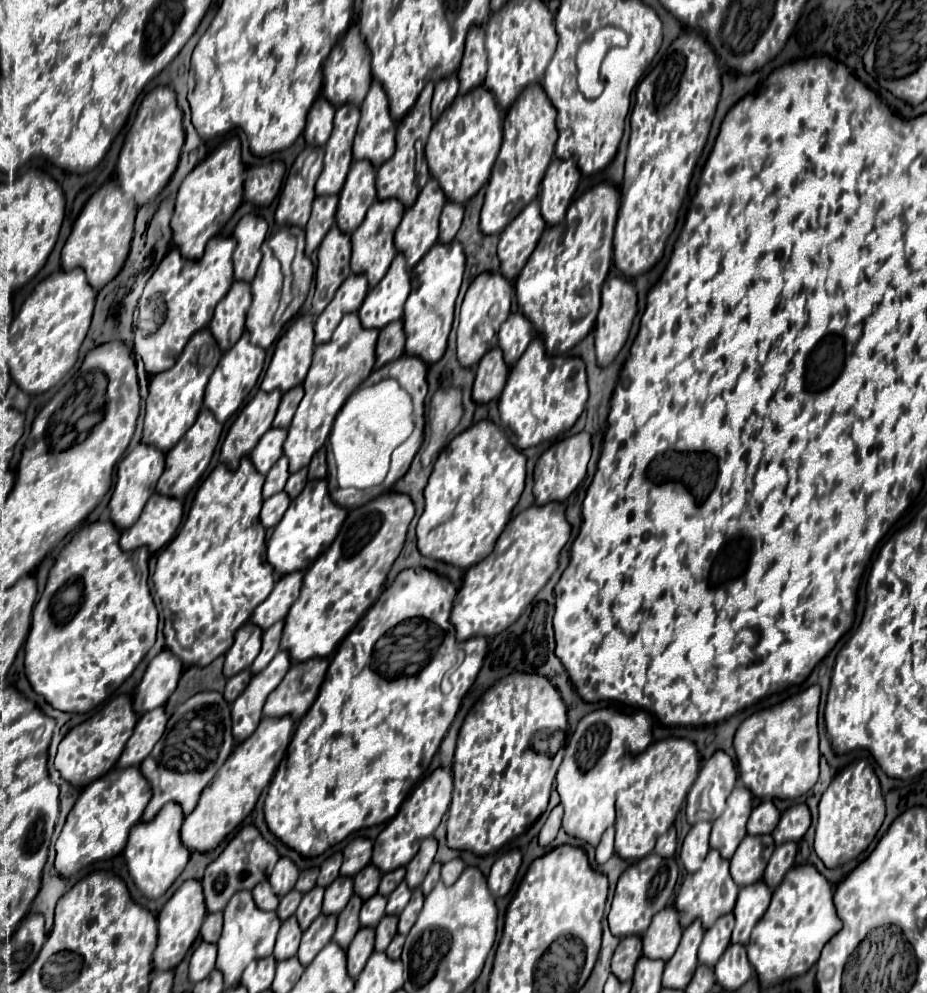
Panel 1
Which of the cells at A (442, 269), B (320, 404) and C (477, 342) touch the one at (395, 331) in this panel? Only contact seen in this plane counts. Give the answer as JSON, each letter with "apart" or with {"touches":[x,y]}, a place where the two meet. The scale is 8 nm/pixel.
{"A":{"touches":[405,335]},"B":{"touches":[375,348]},"C":"apart"}

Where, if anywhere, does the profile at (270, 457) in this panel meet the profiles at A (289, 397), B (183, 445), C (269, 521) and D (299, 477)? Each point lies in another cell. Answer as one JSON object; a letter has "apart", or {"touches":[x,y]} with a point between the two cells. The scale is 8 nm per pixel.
{"A":{"touches":[279,427]},"B":"apart","C":"apart","D":"apart"}

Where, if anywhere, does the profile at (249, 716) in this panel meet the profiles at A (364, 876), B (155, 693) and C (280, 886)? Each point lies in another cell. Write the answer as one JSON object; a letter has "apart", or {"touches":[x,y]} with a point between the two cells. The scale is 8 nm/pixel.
{"A":"apart","B":"apart","C":"apart"}

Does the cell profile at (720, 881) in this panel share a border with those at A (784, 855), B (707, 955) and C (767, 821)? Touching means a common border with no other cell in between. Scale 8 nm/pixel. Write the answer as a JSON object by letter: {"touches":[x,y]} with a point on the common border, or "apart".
{"A":"apart","B":{"touches":[717,919]},"C":"apart"}

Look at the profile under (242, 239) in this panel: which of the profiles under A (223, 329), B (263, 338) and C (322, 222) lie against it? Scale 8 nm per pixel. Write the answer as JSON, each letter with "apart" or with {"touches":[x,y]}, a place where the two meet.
{"A":{"touches":[242,280]},"B":{"touches":[260,260]},"C":"apart"}

